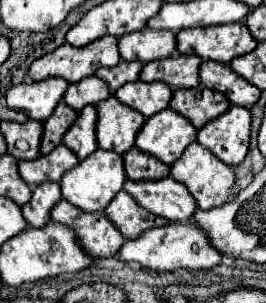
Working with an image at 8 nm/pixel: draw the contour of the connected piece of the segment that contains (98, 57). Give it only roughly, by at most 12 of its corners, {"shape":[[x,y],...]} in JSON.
{"shape":[[117,39],[85,47],[59,45],[37,59],[33,81],[61,77],[77,83],[121,61]]}

